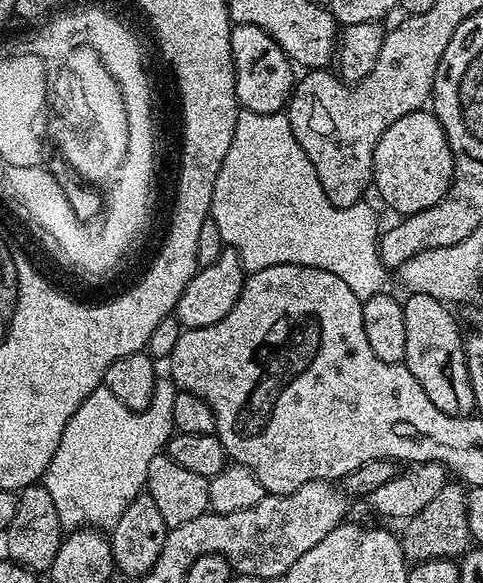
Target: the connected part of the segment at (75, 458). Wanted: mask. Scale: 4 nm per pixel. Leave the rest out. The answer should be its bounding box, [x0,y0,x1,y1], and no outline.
[42,378,177,529]

